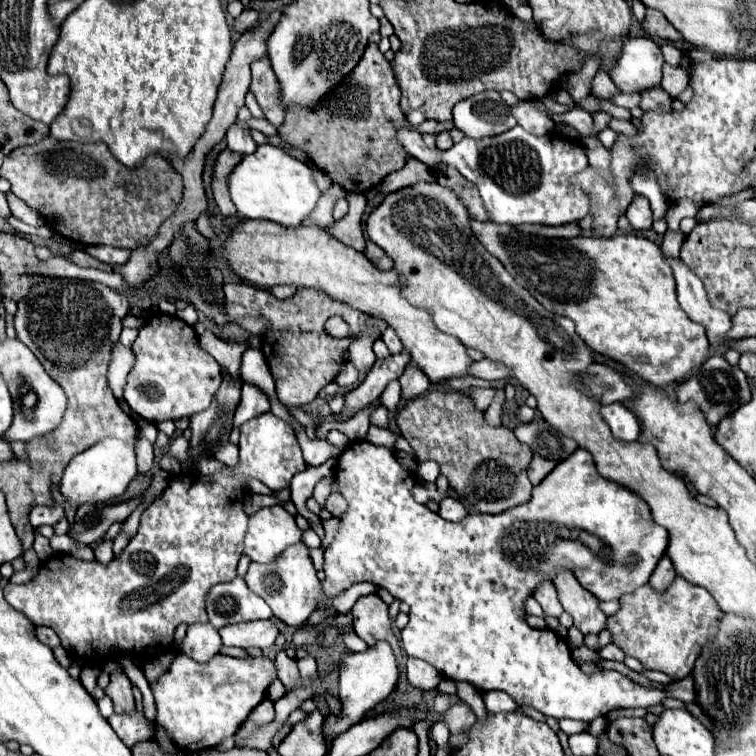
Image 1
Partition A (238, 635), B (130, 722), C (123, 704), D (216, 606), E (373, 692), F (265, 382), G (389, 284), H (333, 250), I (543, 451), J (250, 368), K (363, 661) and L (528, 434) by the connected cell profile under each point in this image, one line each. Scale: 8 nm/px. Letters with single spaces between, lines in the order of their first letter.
A
B
C
D
E K
F J
G H
I L

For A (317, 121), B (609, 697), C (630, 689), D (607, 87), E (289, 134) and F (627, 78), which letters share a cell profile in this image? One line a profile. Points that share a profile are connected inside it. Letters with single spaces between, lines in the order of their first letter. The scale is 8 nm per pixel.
A E
B C
D
F

